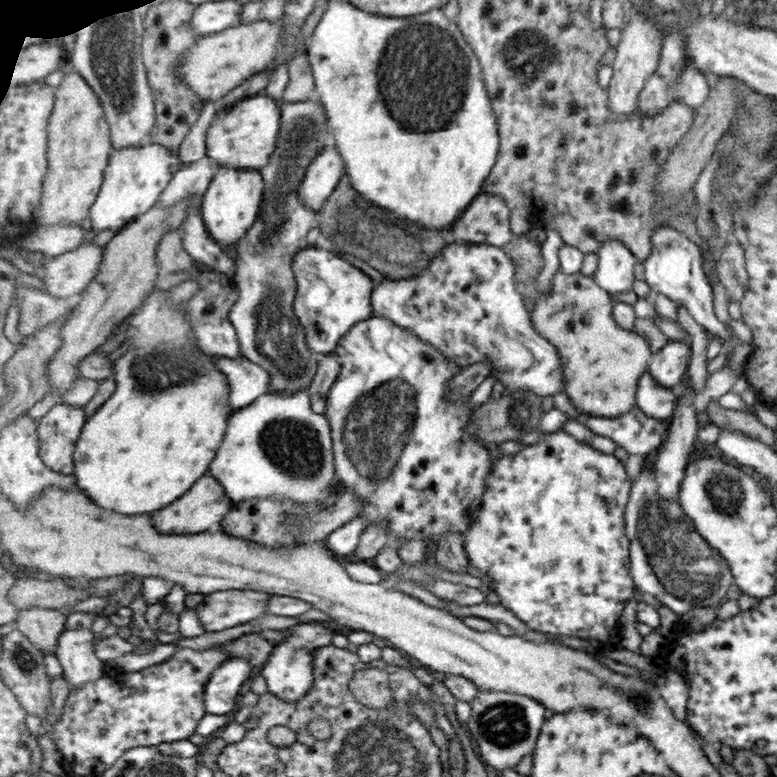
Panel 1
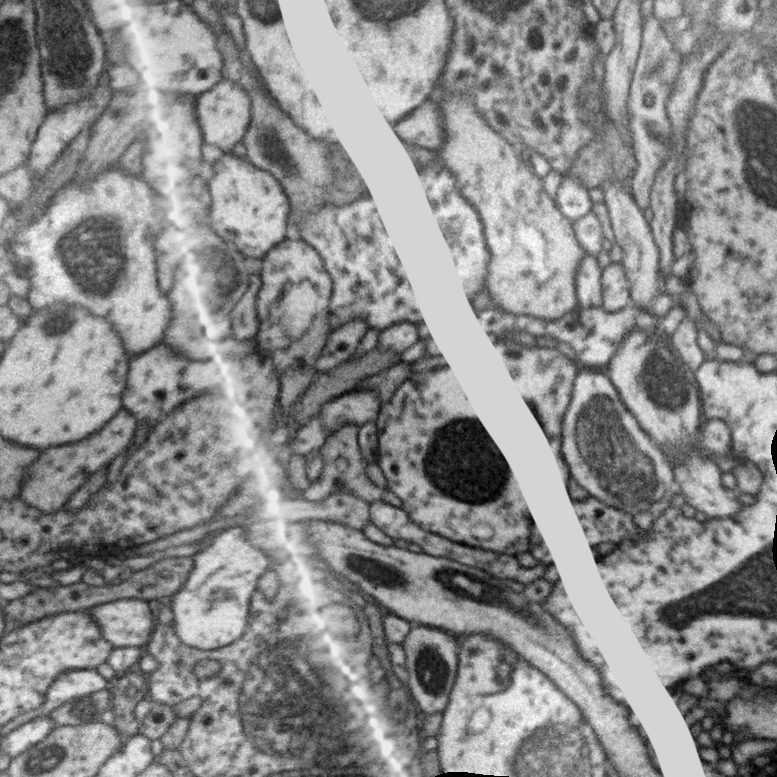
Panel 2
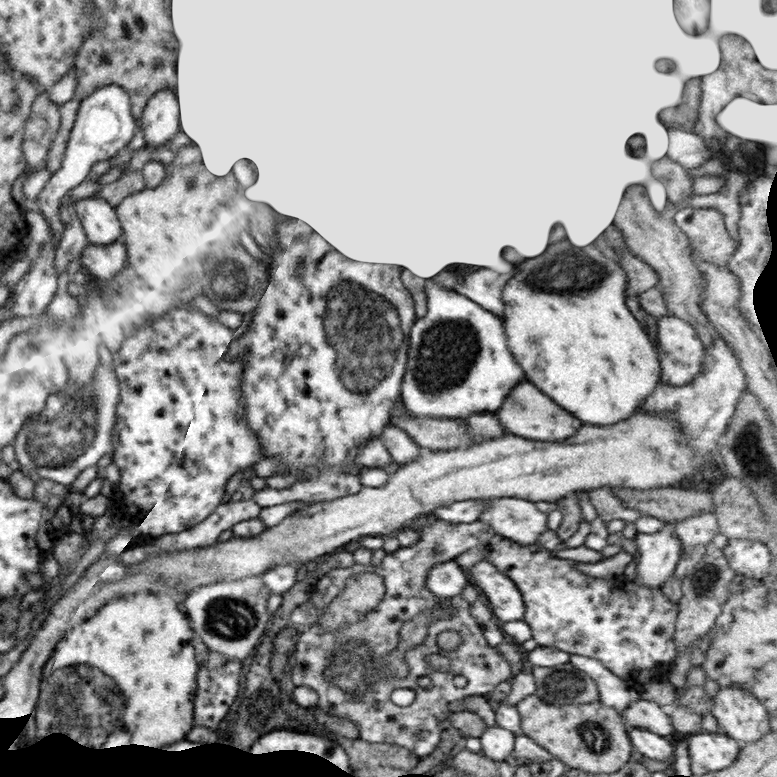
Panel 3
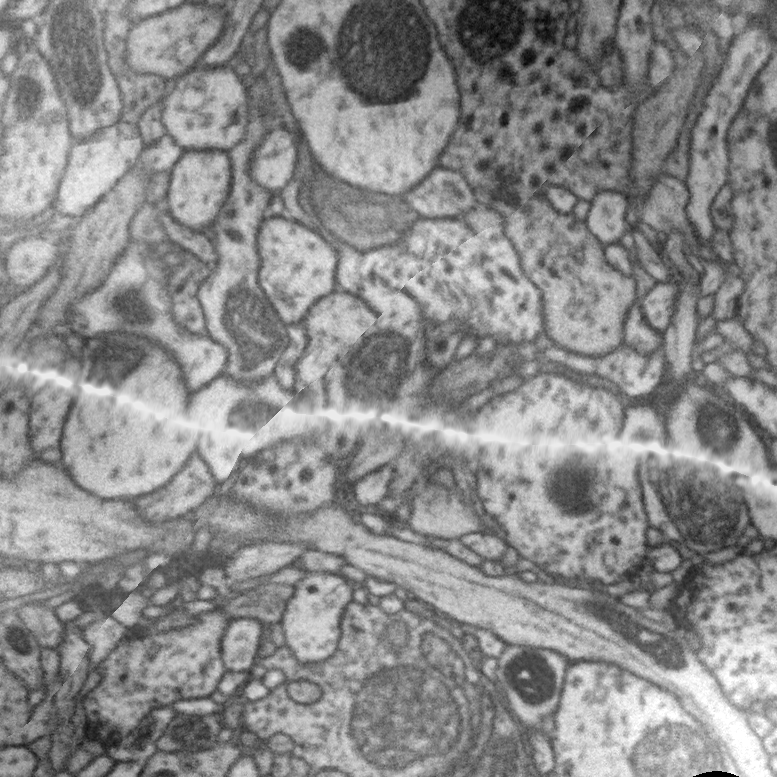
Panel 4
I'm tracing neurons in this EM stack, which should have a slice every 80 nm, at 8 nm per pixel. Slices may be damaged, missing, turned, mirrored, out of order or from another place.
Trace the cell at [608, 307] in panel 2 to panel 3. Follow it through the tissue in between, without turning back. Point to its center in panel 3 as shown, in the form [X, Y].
[97, 218]

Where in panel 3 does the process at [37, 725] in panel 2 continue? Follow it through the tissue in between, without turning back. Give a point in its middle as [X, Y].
[652, 747]

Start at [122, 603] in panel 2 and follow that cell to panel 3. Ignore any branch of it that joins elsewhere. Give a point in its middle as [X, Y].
[505, 604]

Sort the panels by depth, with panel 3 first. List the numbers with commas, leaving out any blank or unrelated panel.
3, 1, 4, 2

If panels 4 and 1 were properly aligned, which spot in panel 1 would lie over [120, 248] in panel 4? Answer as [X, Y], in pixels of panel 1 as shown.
[155, 269]

